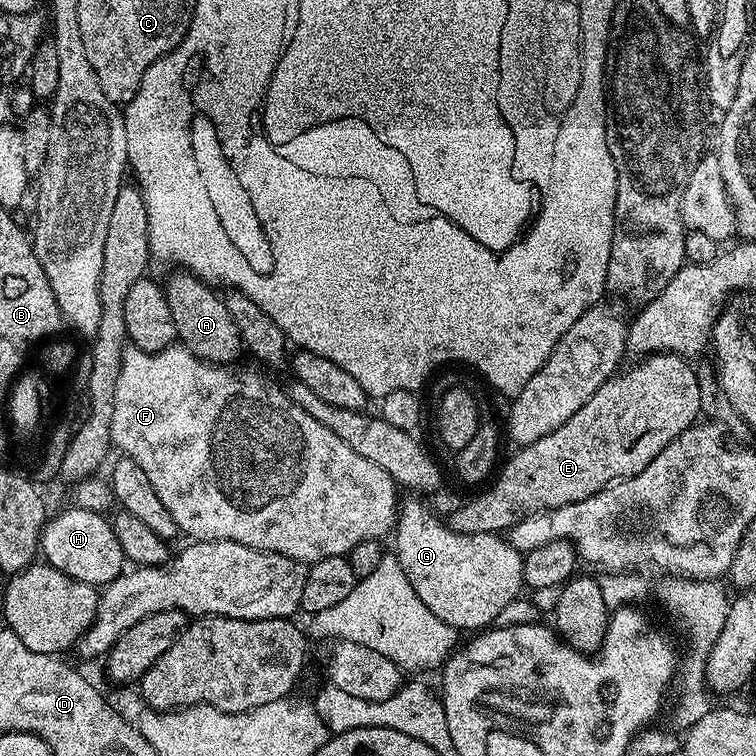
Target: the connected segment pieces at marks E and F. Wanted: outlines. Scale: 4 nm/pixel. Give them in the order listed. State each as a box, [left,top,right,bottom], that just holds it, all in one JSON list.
[[446,352,702,535],[110,346,398,566]]

